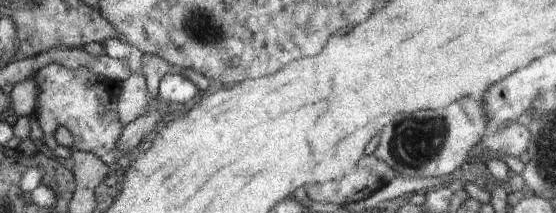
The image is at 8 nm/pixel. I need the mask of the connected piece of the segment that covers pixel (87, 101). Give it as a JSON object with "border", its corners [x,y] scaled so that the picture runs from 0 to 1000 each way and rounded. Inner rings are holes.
{"border":[[[94,296],[72,324],[63,352],[70,413],[68,493],[61,535],[79,620],[76,667],[112,756],[137,704],[160,714],[178,737],[203,718],[219,648],[221,596],[212,568],[210,498],[201,455],[198,380],[167,347],[156,319],[129,329],[113,300]],[[104,596],[119,596],[129,629],[133,676],[128,700],[112,690],[101,662]]]}

